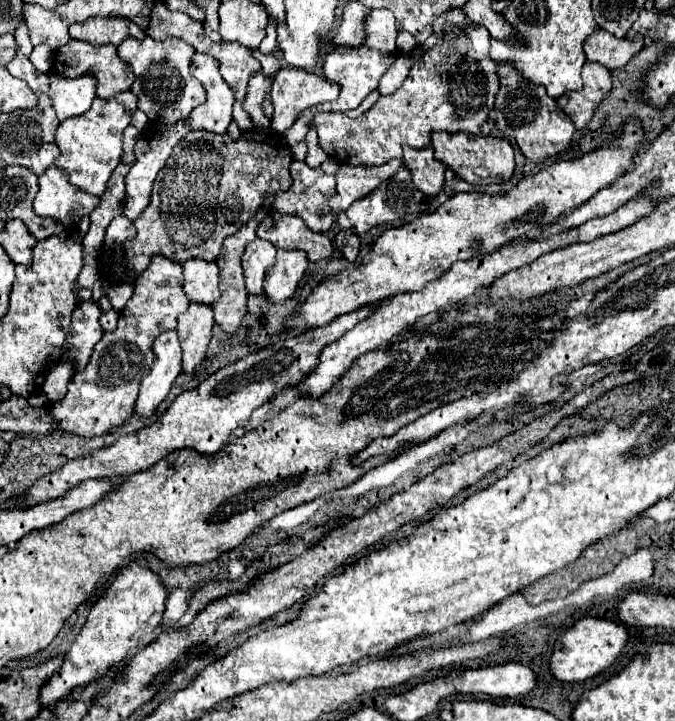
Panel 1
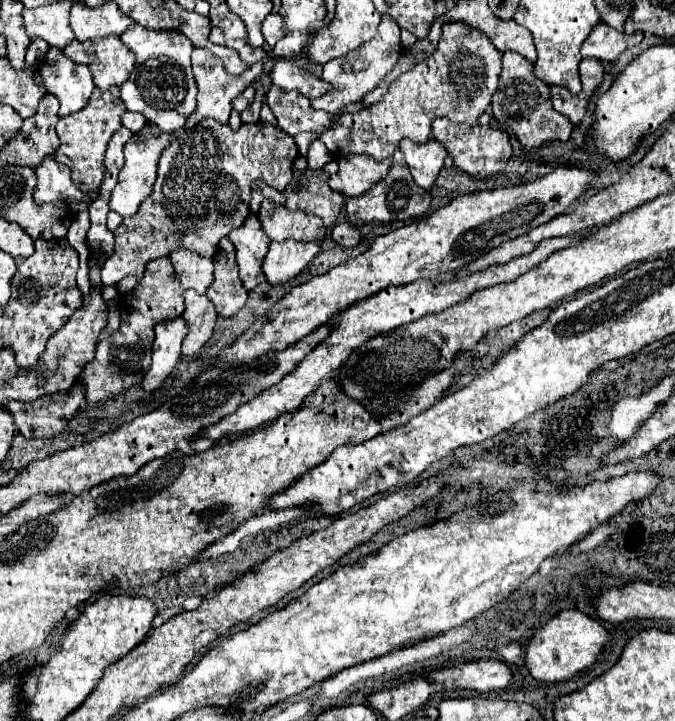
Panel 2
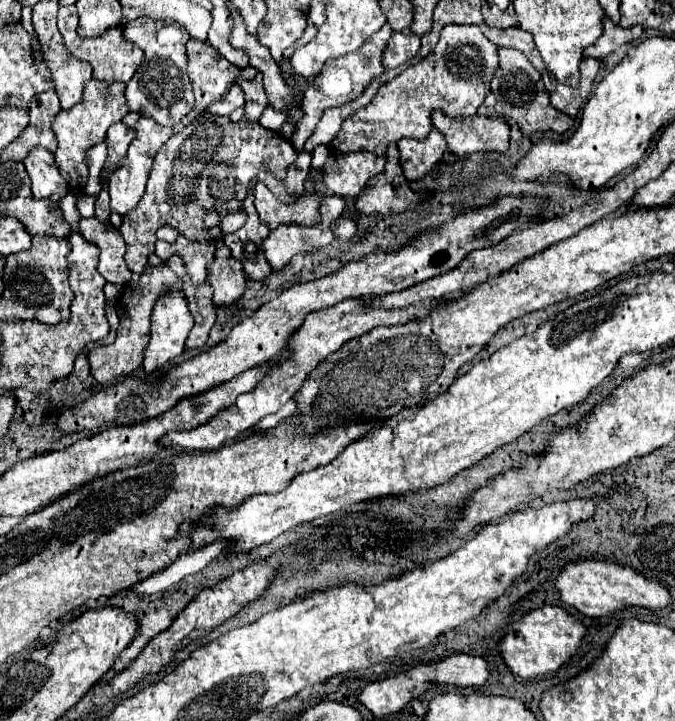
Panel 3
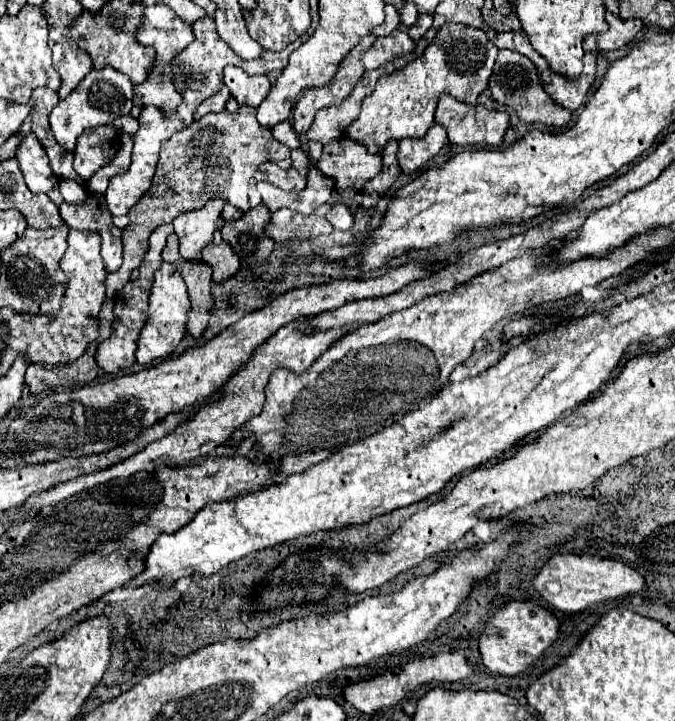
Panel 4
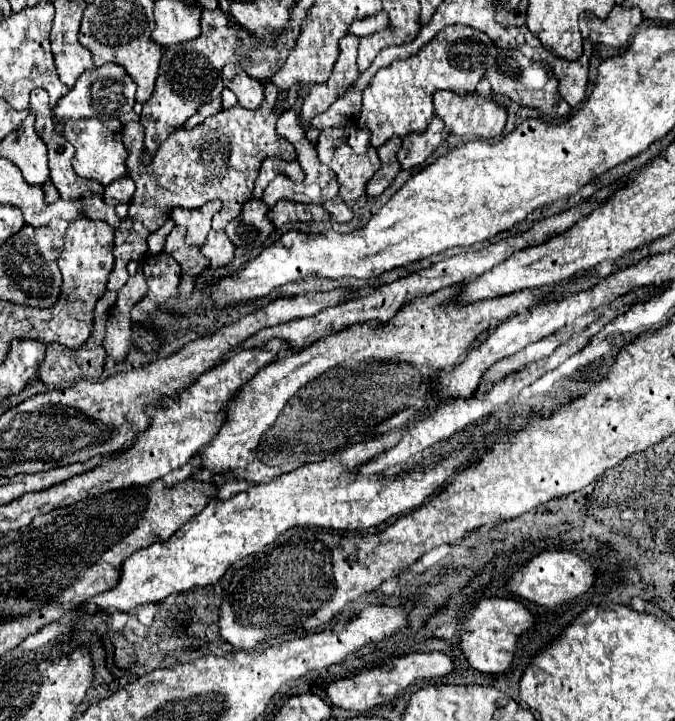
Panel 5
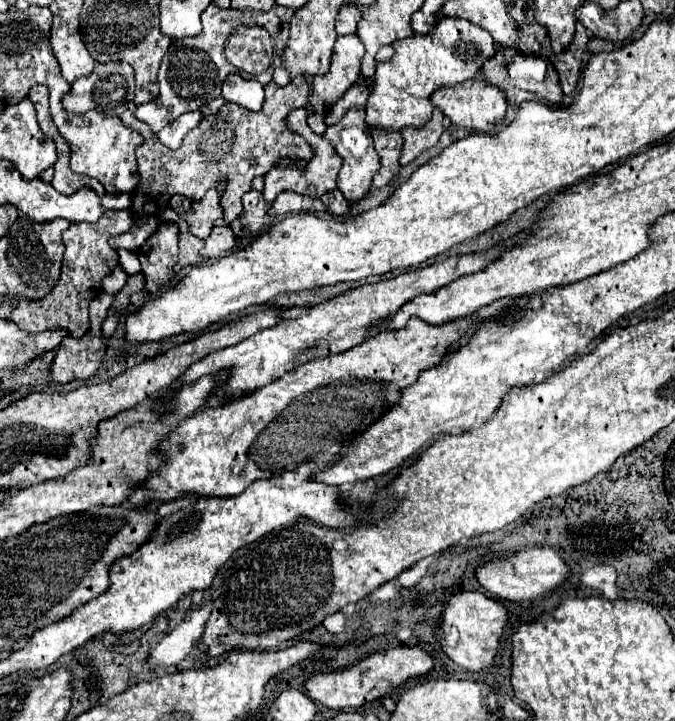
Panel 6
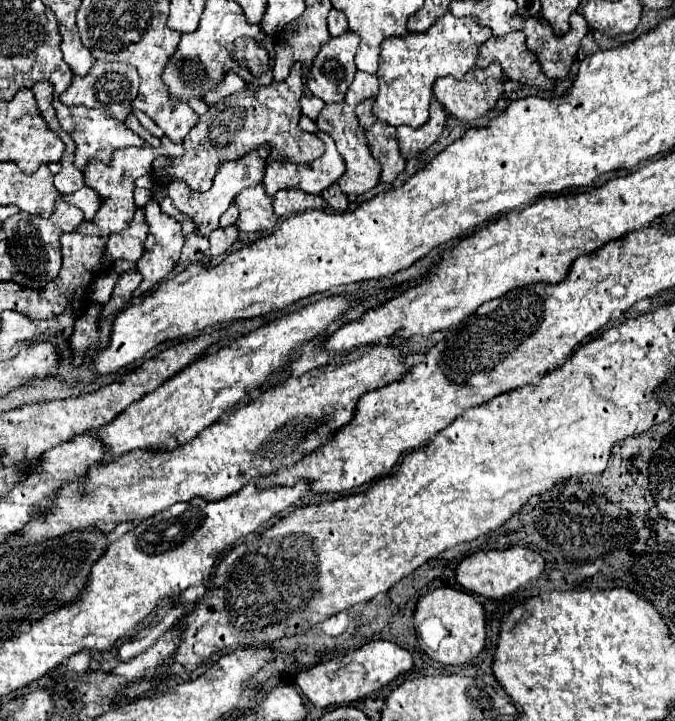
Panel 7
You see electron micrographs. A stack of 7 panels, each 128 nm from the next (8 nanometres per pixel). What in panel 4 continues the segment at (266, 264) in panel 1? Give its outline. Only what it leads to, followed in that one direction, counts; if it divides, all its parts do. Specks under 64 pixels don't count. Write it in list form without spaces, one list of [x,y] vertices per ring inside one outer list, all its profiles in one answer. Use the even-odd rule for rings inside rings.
[[[260,204],[244,212],[242,218],[230,220],[222,226],[222,236],[232,244],[238,256],[250,260],[264,260],[272,248],[274,240],[266,234],[266,224],[270,220],[270,210]]]

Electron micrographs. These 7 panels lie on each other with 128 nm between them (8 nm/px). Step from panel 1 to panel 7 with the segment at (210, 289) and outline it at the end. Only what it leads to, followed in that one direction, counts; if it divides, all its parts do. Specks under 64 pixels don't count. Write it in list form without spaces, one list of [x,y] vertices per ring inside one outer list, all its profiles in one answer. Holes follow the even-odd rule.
[[[262,144],[260,148],[248,152],[246,156],[242,156],[240,160],[228,160],[228,162],[222,162],[216,176],[214,176],[214,184],[210,190],[206,192],[192,192],[182,180],[172,180],[168,184],[168,196],[174,200],[176,208],[184,214],[188,214],[194,224],[198,226],[198,230],[204,234],[204,236],[210,236],[216,228],[218,228],[218,220],[220,216],[230,208],[230,204],[234,202],[234,198],[238,196],[240,190],[244,188],[250,188],[250,186],[256,186],[258,182],[262,182],[262,176],[264,176],[264,166],[266,166],[266,160],[270,156],[270,150],[268,144]]]

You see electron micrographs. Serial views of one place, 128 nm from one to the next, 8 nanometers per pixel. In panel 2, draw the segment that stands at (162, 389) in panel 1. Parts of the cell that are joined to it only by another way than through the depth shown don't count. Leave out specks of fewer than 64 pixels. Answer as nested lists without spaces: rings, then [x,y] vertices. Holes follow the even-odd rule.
[[[182,316],[174,320],[164,320],[156,324],[154,328],[156,338],[152,344],[152,364],[148,374],[142,380],[142,388],[146,392],[158,390],[168,374],[174,370],[174,366],[180,360],[180,346],[184,336],[188,334],[188,324],[182,320]]]

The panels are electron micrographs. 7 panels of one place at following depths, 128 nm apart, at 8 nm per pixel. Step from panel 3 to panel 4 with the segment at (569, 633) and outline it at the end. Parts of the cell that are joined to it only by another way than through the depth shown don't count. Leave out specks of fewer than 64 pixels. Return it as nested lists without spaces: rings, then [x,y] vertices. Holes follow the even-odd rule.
[[[508,600],[502,608],[490,614],[486,620],[486,628],[478,638],[480,662],[496,674],[516,676],[526,670],[542,652],[556,640],[558,636],[558,620],[538,604]]]

